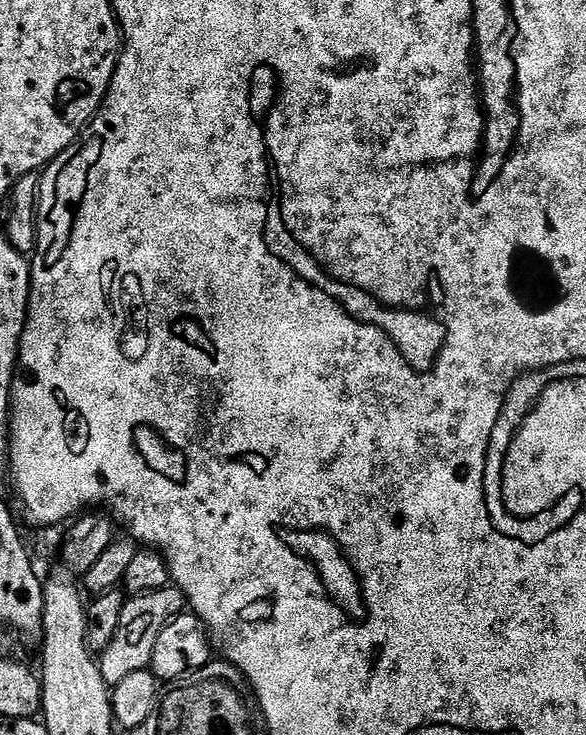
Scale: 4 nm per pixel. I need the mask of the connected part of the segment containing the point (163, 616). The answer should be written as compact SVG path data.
M169 586L157 592L141 592L133 595L122 610L122 618L118 622L118 630L103 652L99 653L98 663L102 670L102 678L109 684L122 682L134 670L148 668L152 663L154 642L158 642L158 634L166 630L166 626L174 617L185 611L186 601L179 588Z

